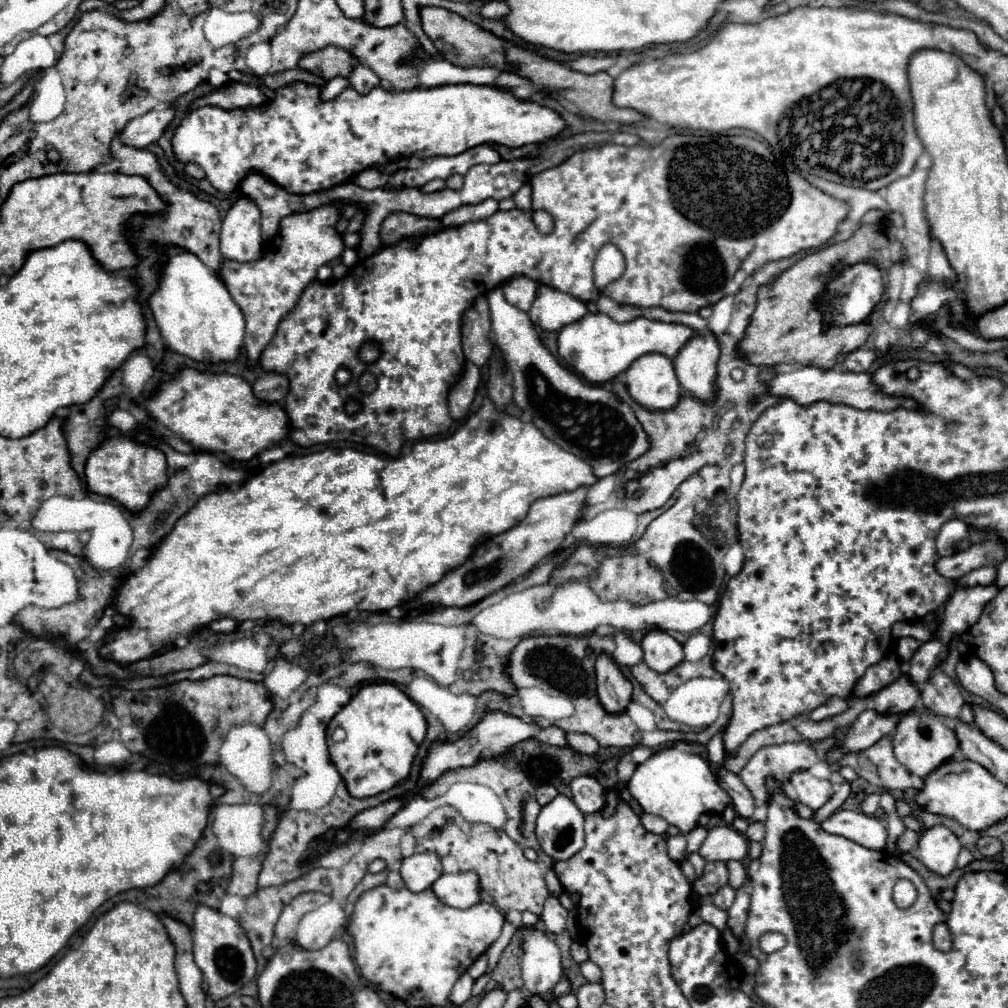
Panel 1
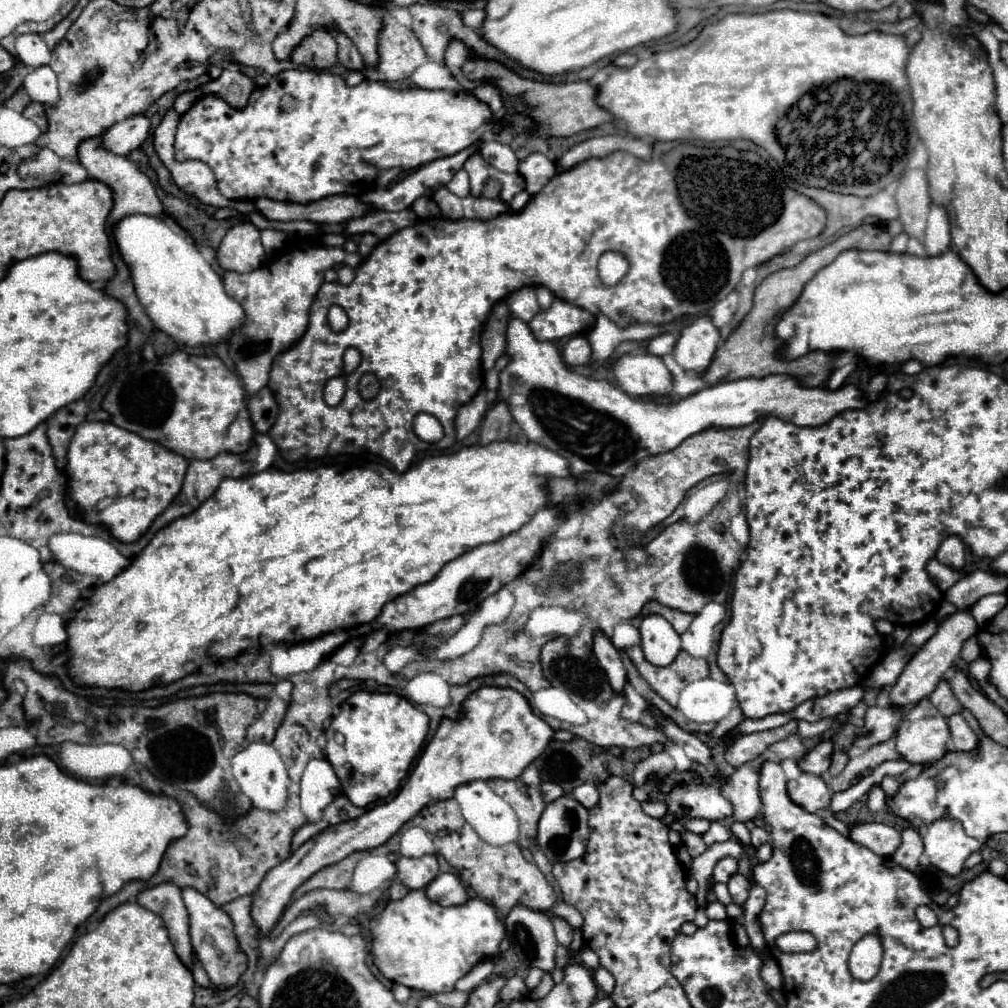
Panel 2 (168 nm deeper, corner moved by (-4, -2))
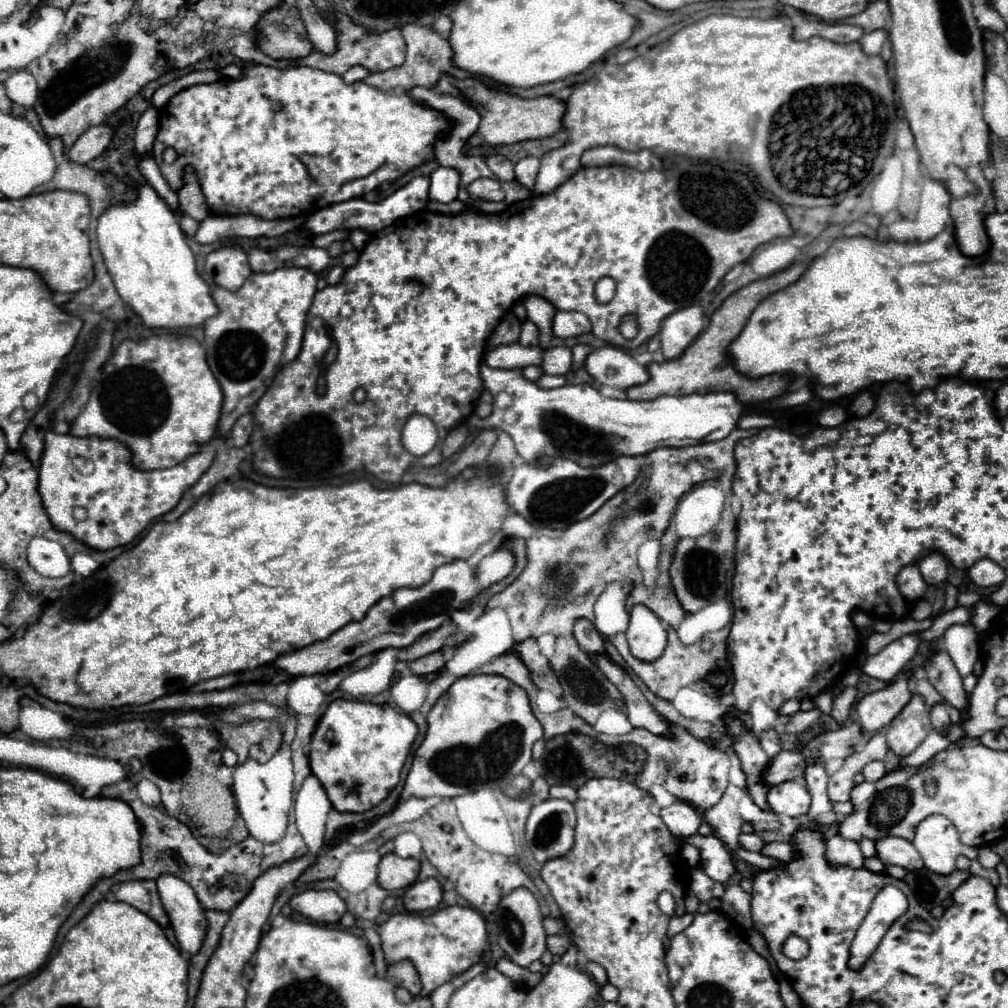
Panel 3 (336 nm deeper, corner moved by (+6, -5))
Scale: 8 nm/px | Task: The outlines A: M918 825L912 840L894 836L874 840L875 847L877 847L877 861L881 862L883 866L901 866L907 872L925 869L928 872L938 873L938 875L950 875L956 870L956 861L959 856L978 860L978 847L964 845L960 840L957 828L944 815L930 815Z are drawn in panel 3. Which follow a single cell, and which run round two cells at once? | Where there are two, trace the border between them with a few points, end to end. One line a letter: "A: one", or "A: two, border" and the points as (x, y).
A: two, border (912, 840), (912, 845), (919, 854), (924, 868)

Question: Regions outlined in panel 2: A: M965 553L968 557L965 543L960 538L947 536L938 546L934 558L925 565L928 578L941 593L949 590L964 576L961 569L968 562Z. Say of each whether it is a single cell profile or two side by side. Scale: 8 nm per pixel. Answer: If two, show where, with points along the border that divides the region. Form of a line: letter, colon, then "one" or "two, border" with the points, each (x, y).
A: two, border (934, 558), (942, 564), (960, 570)

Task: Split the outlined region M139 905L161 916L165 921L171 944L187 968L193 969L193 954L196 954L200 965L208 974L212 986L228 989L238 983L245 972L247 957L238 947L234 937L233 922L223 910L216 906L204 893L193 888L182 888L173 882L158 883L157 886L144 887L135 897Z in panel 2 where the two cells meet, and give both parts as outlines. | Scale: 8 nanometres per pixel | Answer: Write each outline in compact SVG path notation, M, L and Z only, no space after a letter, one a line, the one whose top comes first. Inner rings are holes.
M173 882L158 883L157 886L142 888L135 900L146 910L161 916L175 952L187 968L193 969L194 950L189 937L189 916L181 896L181 887Z
M189 887L181 889L181 896L187 907L189 937L191 937L194 954L208 974L211 985L220 989L233 987L248 967L247 957L235 940L233 922L230 921L223 907L216 906L204 893Z

